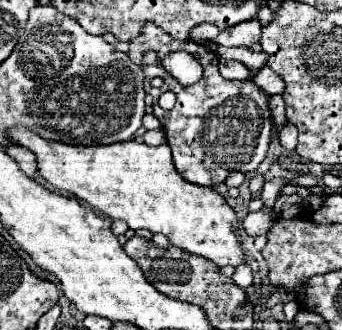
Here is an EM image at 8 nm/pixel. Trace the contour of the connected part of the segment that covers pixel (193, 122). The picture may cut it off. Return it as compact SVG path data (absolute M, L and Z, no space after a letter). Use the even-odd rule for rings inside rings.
M147 21L135 41L129 43L129 59L143 67L145 91L153 97L153 115L157 115L157 119L161 121L167 143L173 149L175 169L183 179L195 185L215 187L221 185L233 171L251 173L259 167L259 163L267 155L271 137L269 95L261 87L257 87L253 81L251 85L243 85L243 81L223 79L217 69L219 57L211 49L193 41L177 41L151 21ZM147 49L155 49L159 53L157 65L143 65L143 53ZM173 51L187 51L203 65L203 79L197 85L183 87L171 73L163 69L161 59ZM153 77L163 77L165 85L161 87L161 91L173 91L177 95L177 103L171 111L165 111L157 105L159 89L153 89L149 85Z

